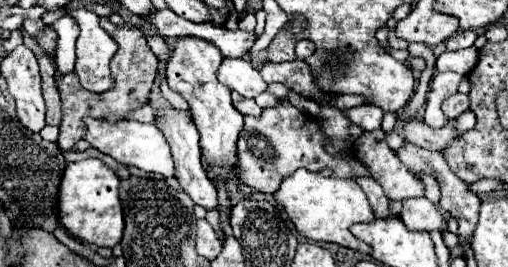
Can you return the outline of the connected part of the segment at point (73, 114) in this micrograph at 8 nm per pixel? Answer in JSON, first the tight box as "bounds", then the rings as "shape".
{"bounds":[54,18,158,150],"shape":[[[102,18],[102,26],[118,44],[118,52],[116,52],[116,56],[112,58],[112,64],[110,64],[112,78],[114,78],[114,88],[106,90],[102,94],[94,94],[94,92],[84,90],[80,86],[76,72],[58,74],[58,70],[56,70],[56,74],[54,74],[54,82],[56,82],[56,88],[60,90],[60,98],[62,98],[62,124],[60,124],[60,138],[58,138],[58,146],[62,150],[72,150],[74,144],[80,138],[84,138],[84,134],[86,134],[84,118],[86,116],[104,118],[108,122],[120,122],[122,118],[126,118],[128,112],[132,112],[136,108],[142,108],[150,102],[150,90],[152,90],[154,76],[156,76],[156,70],[158,70],[158,58],[148,48],[144,34],[136,28],[114,26],[108,18]]]}

